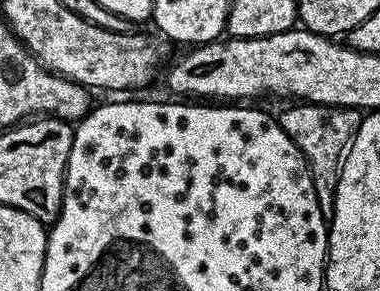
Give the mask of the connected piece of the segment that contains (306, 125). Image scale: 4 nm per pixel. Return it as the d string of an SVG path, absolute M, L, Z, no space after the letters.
M298 101L289 104L279 121L283 132L299 148L302 158L309 166L309 175L315 184L315 196L325 219L333 217L333 205L341 175L341 164L361 123L362 111L351 106L322 106L319 102Z

